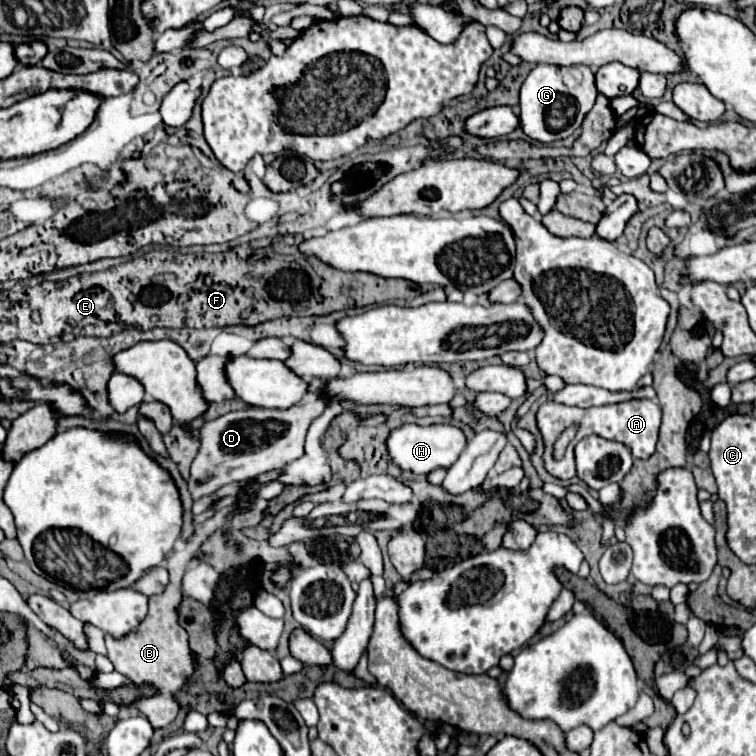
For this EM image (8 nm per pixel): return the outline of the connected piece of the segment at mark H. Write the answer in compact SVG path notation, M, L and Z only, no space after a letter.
M405 423L399 427L393 427L387 435L387 453L391 461L401 469L401 471L411 471L415 475L429 475L437 469L449 469L457 459L459 453L467 447L467 437L463 429L447 423L435 423L421 427L417 423Z

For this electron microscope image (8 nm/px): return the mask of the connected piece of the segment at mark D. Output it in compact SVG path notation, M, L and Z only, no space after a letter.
M311 391L299 405L285 411L249 407L247 411L231 411L219 419L207 421L201 429L199 455L191 465L191 477L187 481L193 499L209 495L227 483L251 479L303 457L309 423L319 417L323 409L325 401Z

